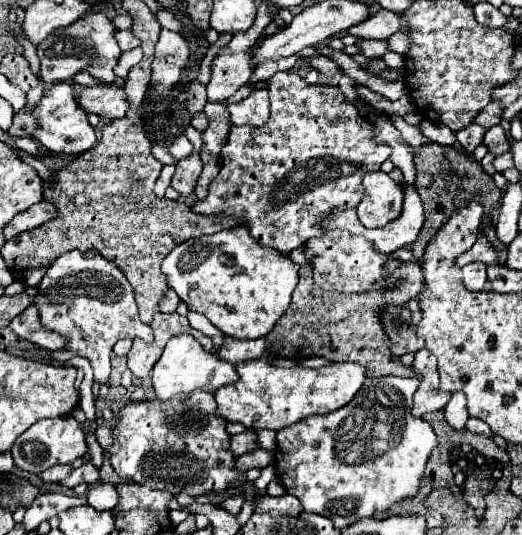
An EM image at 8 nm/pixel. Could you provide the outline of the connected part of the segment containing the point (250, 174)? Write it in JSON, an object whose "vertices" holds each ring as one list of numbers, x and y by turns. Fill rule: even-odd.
{"vertices":[[281,71,275,73,269,81,267,81,267,91,269,91,269,99,271,99,271,117,263,127,253,127,253,125,231,125,229,131,229,139,227,145,221,151,221,171,219,175,213,179,213,183,209,185,209,193,203,201,195,201,193,203,193,211,201,213,201,215,213,215,213,217,241,217,243,223,247,225,251,237,265,247,275,247,279,249,283,255,289,255,289,251,293,251,295,247,299,247,303,241,307,241,309,237,317,237,317,233,323,233,323,221,327,219,327,215,333,209,339,207,357,207,361,197,363,197,363,185,361,179,365,173,369,171,377,171,381,167,381,163,391,155,387,145,377,145,371,137,371,129,369,125,359,117,359,111,355,105,349,105,345,101,345,97,339,93,337,87,333,85,309,85,303,77,299,77,297,73,289,73,289,71]]}

